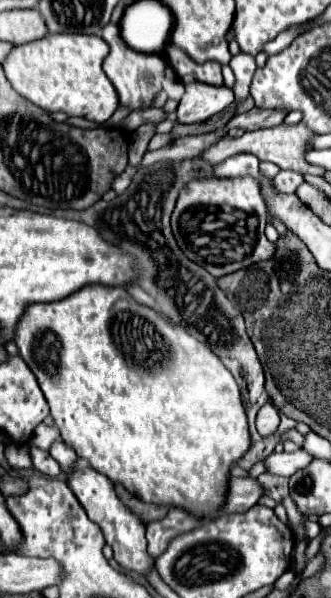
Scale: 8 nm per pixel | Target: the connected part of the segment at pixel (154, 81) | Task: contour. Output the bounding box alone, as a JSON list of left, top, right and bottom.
[103,22,165,110]

